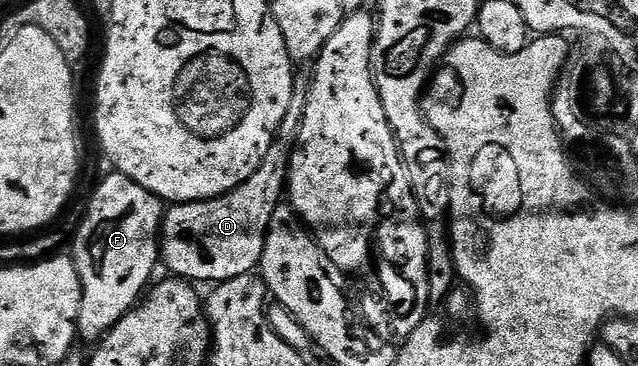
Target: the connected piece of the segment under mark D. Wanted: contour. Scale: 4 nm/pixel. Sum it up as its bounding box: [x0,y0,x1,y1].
[158,68,312,284]

